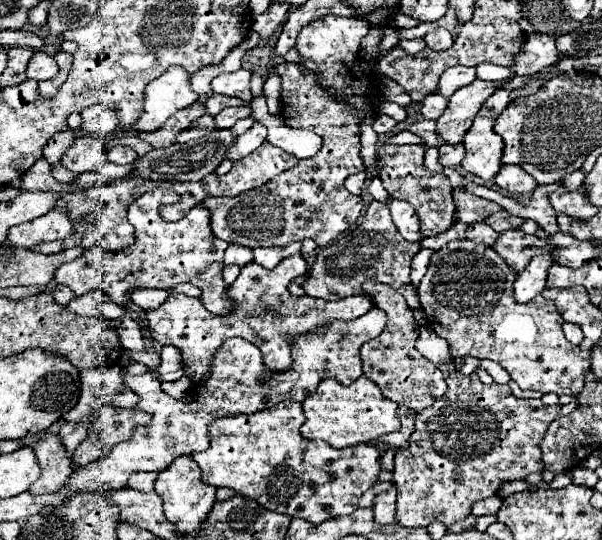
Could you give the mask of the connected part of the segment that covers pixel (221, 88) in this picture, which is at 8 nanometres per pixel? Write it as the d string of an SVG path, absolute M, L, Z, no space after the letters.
M241 68L237 72L225 72L225 74L219 74L211 86L213 86L213 92L217 94L225 94L225 96L235 96L235 98L241 98L243 102L251 102L253 94L251 94L251 88L249 88L249 78L251 78L251 72Z

